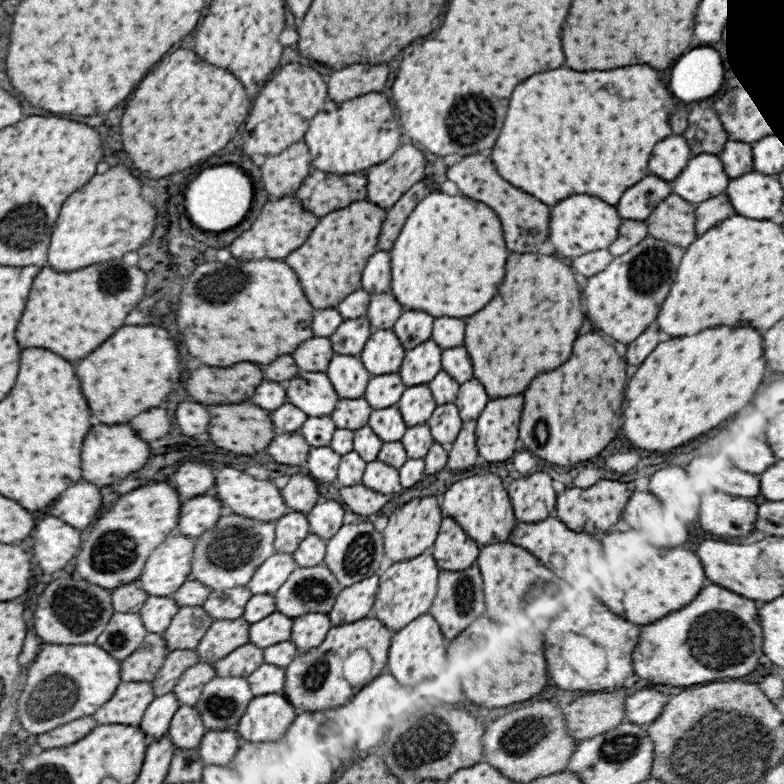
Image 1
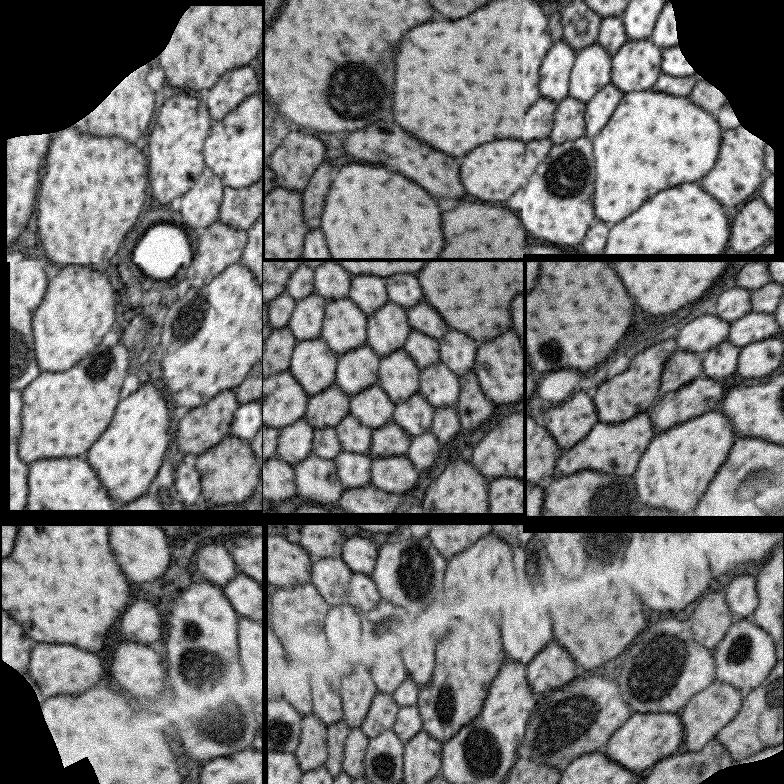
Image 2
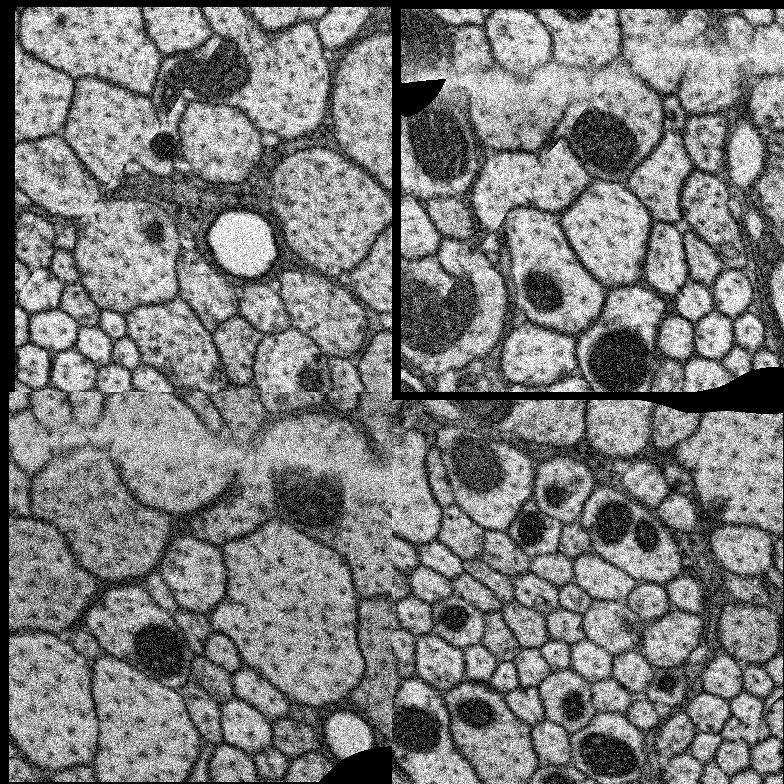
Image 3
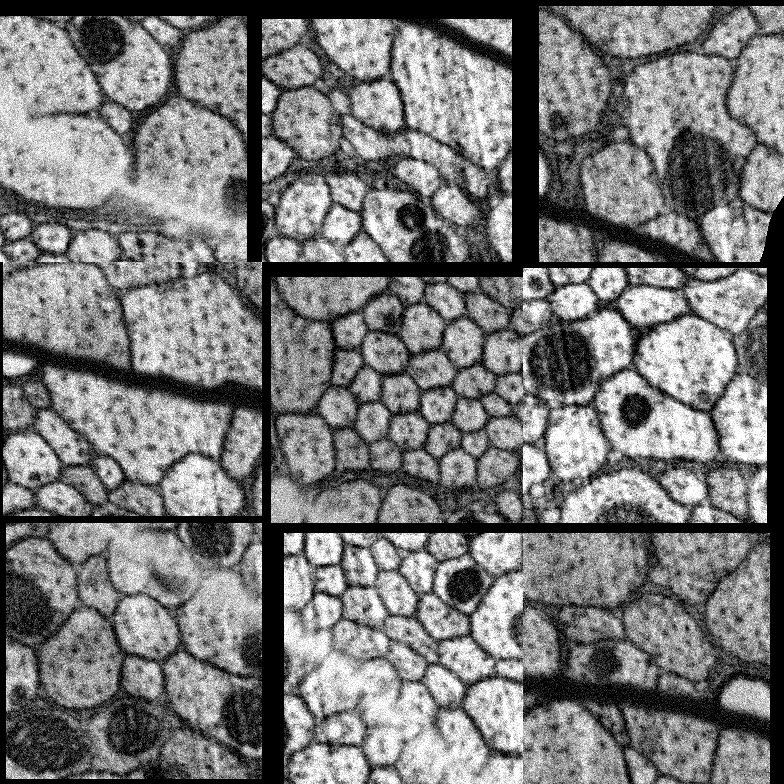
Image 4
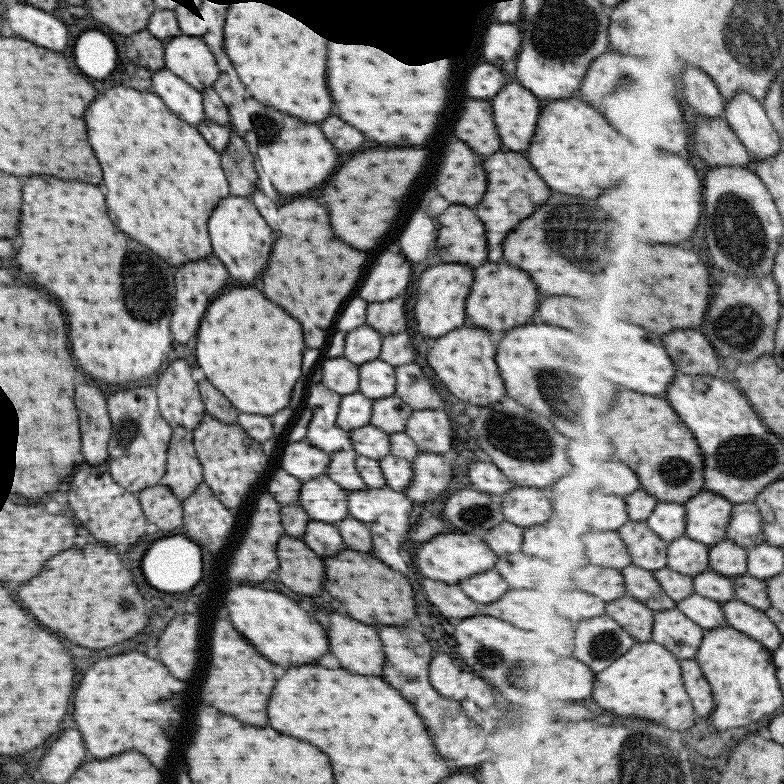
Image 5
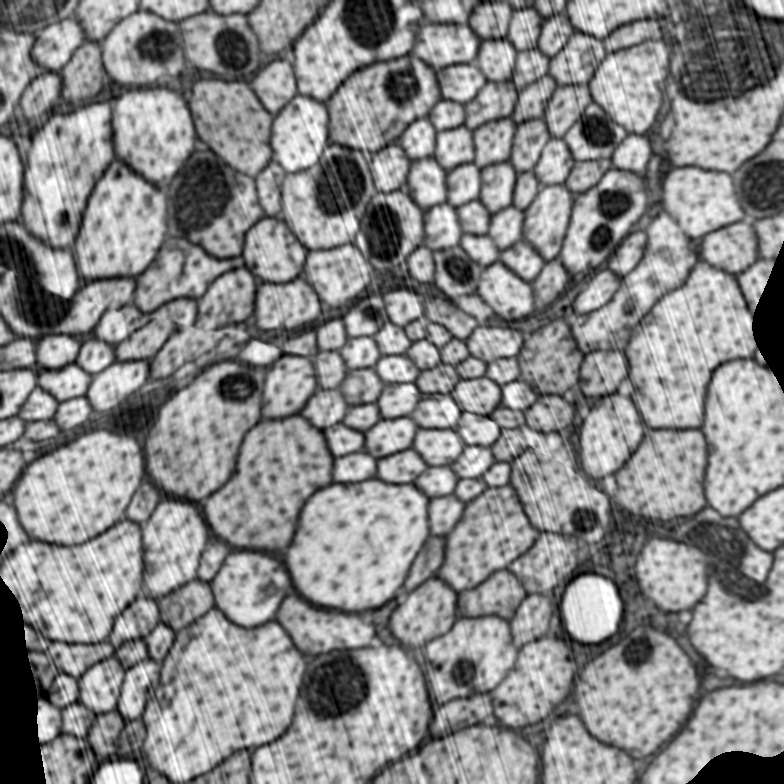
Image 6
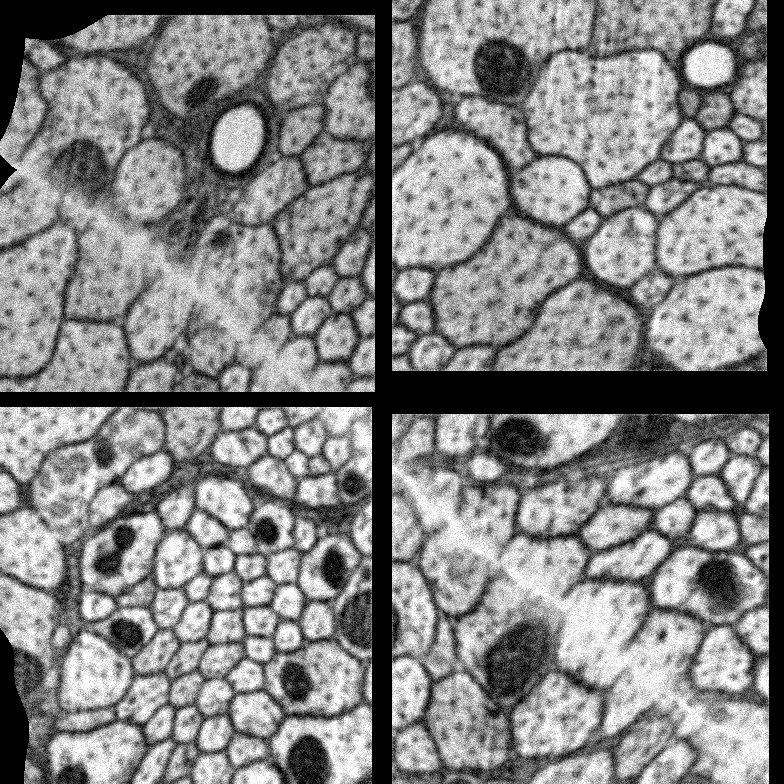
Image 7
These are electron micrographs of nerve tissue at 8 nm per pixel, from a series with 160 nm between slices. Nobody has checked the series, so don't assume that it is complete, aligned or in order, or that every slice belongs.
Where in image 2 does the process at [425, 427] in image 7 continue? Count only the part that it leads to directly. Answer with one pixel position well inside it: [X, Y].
[473, 406]

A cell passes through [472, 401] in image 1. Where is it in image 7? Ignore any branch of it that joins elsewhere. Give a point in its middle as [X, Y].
[430, 352]

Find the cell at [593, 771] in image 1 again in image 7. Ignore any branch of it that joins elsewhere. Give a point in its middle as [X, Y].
[671, 763]

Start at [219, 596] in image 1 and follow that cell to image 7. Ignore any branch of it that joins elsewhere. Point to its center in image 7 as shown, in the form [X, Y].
[224, 590]

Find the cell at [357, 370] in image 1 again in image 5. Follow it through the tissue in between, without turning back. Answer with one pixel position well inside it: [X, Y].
[301, 461]

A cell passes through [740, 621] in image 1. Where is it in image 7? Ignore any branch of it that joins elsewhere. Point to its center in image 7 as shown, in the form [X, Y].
[656, 659]

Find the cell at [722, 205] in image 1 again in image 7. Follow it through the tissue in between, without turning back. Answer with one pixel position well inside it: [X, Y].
[665, 196]

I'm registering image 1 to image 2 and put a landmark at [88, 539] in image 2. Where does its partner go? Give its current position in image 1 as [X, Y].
[71, 420]

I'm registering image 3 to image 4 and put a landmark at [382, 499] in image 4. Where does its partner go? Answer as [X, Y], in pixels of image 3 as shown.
[700, 40]

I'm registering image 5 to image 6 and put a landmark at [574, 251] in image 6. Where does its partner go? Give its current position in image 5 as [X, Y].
[484, 631]

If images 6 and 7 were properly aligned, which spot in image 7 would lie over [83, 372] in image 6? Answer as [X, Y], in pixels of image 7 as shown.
[694, 505]

